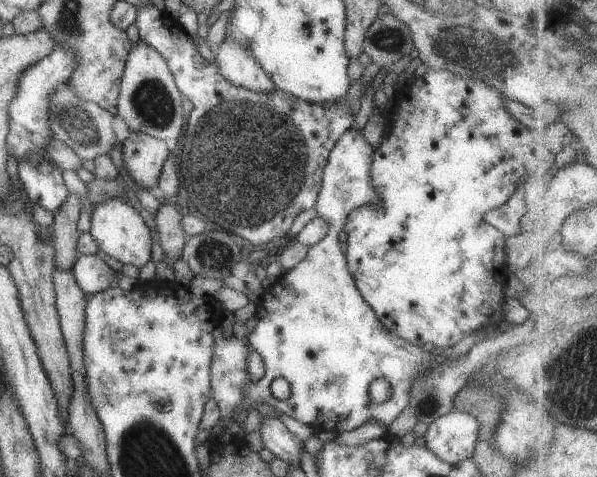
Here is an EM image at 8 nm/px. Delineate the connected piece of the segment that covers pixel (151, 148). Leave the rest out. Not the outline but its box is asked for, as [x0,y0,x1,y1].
[122,132,172,190]

